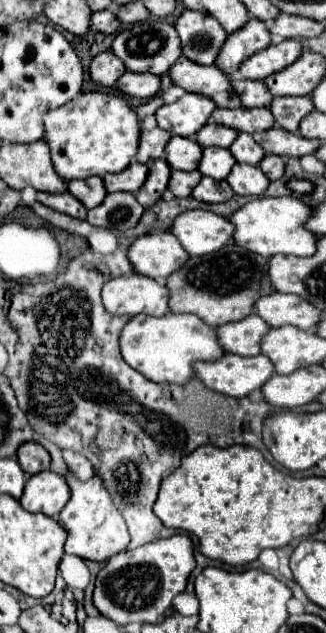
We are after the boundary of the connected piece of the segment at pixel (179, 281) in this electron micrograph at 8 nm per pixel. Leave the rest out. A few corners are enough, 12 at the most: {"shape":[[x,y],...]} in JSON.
{"shape":[[234,243],[166,281],[170,313],[212,327],[254,311],[268,259]]}

